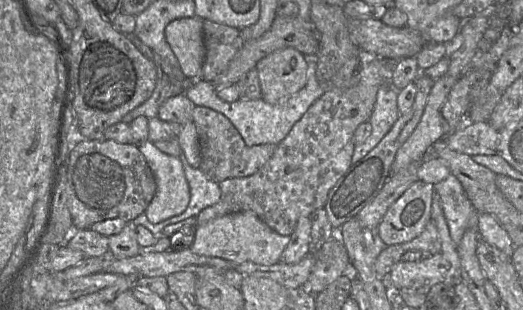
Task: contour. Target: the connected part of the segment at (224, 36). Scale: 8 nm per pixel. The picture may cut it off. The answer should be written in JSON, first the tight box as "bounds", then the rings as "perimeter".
{"bounds":[200,20,245,82],"perimeter":[[[203,20],[205,58],[200,79],[212,82],[227,69],[245,43],[240,30],[211,20]]]}

